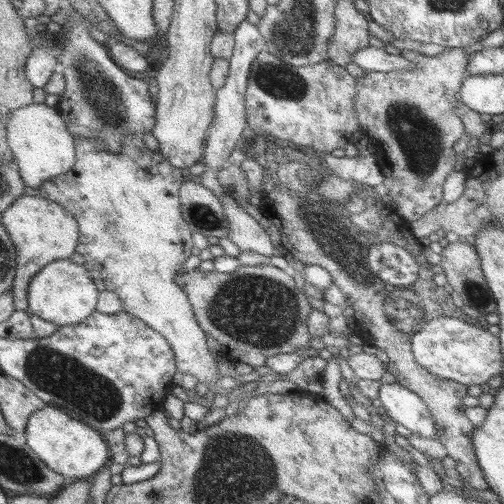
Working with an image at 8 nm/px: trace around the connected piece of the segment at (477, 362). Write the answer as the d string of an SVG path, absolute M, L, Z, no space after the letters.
M438 316L422 322L411 334L413 358L427 372L444 380L466 387L487 383L493 376L502 375L502 355L499 338L488 329L470 325L457 317Z

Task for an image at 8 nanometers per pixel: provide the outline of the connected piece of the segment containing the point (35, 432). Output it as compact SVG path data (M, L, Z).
M47 405L30 415L26 425L26 444L32 452L50 470L63 476L64 481L86 480L93 477L106 461L111 459L111 453L104 434L90 428L82 421L74 420L62 409Z

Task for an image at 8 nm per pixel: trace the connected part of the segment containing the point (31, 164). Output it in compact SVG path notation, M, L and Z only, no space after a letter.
M30 104L29 106L14 110L8 123L6 123L6 140L8 148L14 156L14 164L18 168L26 186L38 190L44 181L68 172L75 164L74 136L69 132L64 118L53 107L43 104Z

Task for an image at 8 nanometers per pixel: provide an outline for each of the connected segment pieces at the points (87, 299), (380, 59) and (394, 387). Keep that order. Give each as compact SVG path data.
M66 258L47 264L32 277L28 287L28 310L58 327L80 324L96 311L98 295L89 267L72 263Z
M368 45L357 50L352 55L354 64L357 64L365 72L406 72L411 69L411 62L406 60L401 54L396 56L386 53L384 49Z
M396 382L382 383L377 398L389 422L402 425L418 436L435 438L436 427L429 408L415 392Z

